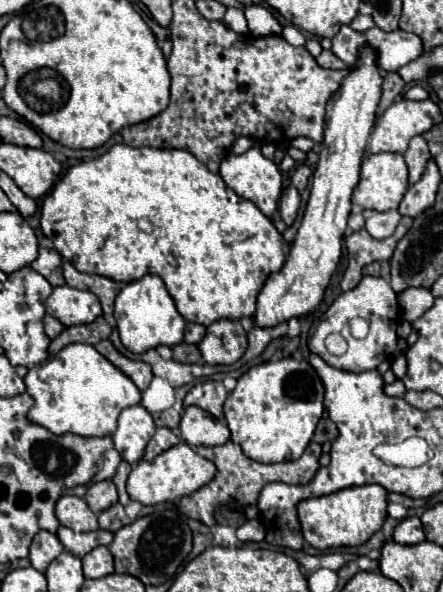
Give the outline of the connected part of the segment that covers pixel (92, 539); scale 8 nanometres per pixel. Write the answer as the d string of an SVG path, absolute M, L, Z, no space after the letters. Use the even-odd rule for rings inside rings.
M59 527L57 537L59 537L59 541L63 541L65 549L77 557L83 557L91 549L95 549L99 545L109 545L113 541L113 533L101 531L101 529L89 531L89 533L75 533L67 527Z

